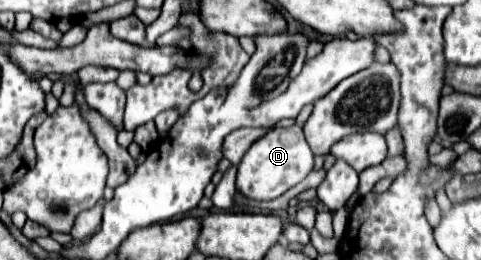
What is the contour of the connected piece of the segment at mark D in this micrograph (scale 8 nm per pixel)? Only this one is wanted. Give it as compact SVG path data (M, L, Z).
M296 124L292 128L274 128L260 136L244 154L238 166L236 190L252 200L274 200L286 190L302 182L314 170L314 154L306 144L302 128Z

